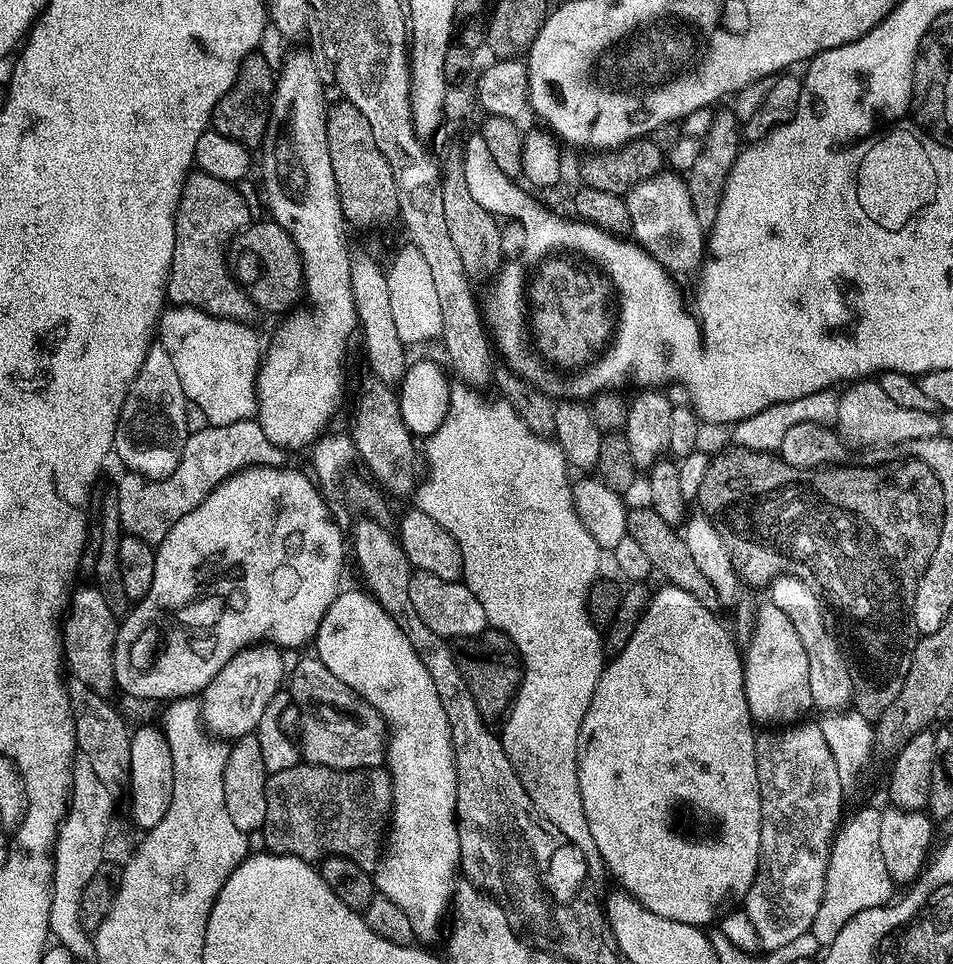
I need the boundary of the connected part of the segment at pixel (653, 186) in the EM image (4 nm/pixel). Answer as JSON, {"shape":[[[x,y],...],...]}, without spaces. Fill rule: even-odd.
{"shape":[[[672,170],[653,173],[631,185],[627,189],[626,199],[632,219],[631,235],[669,273],[695,273],[701,267],[704,248],[706,252],[706,228],[698,222],[694,202],[690,202],[688,181],[683,175]]]}

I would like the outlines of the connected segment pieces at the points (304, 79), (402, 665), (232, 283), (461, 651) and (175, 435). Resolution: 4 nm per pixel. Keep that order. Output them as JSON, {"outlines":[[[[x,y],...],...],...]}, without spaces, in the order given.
{"outlines":[[[[296,52],[285,55],[284,65],[278,69],[276,76],[276,89],[272,91],[272,102],[268,110],[268,125],[266,126],[266,134],[264,135],[264,143],[262,145],[262,153],[264,152],[264,176],[268,181],[264,184],[264,192],[268,195],[268,208],[274,214],[274,219],[277,224],[288,231],[288,236],[298,245],[300,252],[300,262],[304,266],[304,283],[303,291],[308,294],[309,308],[297,307],[295,310],[289,311],[283,317],[284,320],[276,328],[276,333],[272,336],[272,341],[267,341],[266,347],[262,352],[260,368],[256,372],[256,416],[258,422],[262,426],[262,430],[266,434],[266,438],[270,438],[270,442],[274,442],[281,450],[289,450],[288,448],[304,448],[316,443],[320,439],[324,428],[328,424],[328,419],[331,418],[332,412],[336,412],[340,408],[340,399],[344,396],[344,355],[348,352],[348,339],[352,336],[352,331],[355,333],[358,328],[356,319],[356,299],[354,298],[354,290],[350,286],[350,266],[354,255],[353,249],[348,249],[348,232],[346,221],[344,219],[344,211],[340,205],[338,198],[338,190],[334,182],[333,171],[331,170],[331,162],[329,151],[327,150],[327,130],[325,116],[326,101],[324,102],[324,84],[322,75],[315,69],[315,64],[312,61],[312,56],[307,52]]],[[[341,591],[330,610],[326,610],[326,618],[322,618],[322,626],[316,631],[314,655],[330,674],[334,674],[334,678],[338,678],[338,682],[350,686],[361,700],[370,702],[385,722],[386,771],[392,777],[392,814],[386,832],[386,847],[376,863],[376,891],[402,909],[417,941],[432,946],[440,936],[440,923],[443,920],[445,923],[449,915],[460,867],[456,829],[456,751],[452,749],[452,727],[446,718],[446,710],[442,710],[442,698],[438,698],[438,690],[434,690],[430,673],[426,666],[422,666],[422,658],[414,654],[414,646],[410,646],[410,638],[398,630],[398,622],[382,610],[376,599],[367,591],[359,591]]],[[[199,170],[188,173],[176,207],[174,254],[168,271],[166,296],[173,305],[200,308],[211,316],[247,321],[254,312],[252,300],[232,277],[226,259],[230,239],[253,223],[252,208],[235,183]]],[[[485,630],[478,636],[461,639],[455,645],[454,651],[458,670],[478,706],[480,715],[488,722],[492,722],[495,716],[503,717],[511,709],[522,679],[522,668],[510,651],[508,637],[503,632]]],[[[159,346],[149,348],[142,370],[132,381],[124,399],[112,443],[114,456],[125,464],[123,467],[127,471],[136,472],[145,480],[161,480],[174,474],[184,456],[184,444],[189,437],[186,420],[188,404],[170,354]]]]}

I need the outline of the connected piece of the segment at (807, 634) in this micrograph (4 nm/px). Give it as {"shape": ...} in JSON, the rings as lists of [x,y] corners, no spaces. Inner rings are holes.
{"shape":[[[780,576],[776,580],[773,580],[770,585],[770,591],[772,591],[772,594],[770,594],[770,601],[774,604],[774,606],[778,606],[778,609],[782,610],[783,613],[786,614],[786,617],[790,618],[790,620],[794,624],[795,632],[797,632],[797,634],[802,640],[803,649],[806,650],[807,661],[809,662],[810,668],[810,693],[813,694],[813,705],[815,705],[817,709],[819,709],[820,707],[822,710],[821,713],[824,714],[836,714],[839,713],[841,710],[847,709],[849,705],[851,705],[852,697],[854,695],[854,672],[853,669],[852,672],[850,669],[848,669],[849,661],[846,659],[846,656],[846,661],[844,661],[844,656],[842,653],[840,653],[841,645],[838,643],[838,640],[838,645],[836,645],[835,638],[832,637],[830,633],[828,633],[828,624],[826,621],[824,621],[824,612],[826,613],[826,608],[825,605],[822,603],[820,597],[816,595],[816,591],[814,591],[814,589],[812,589],[810,586],[806,586],[806,582],[802,582],[798,578],[794,578],[793,576]]]}

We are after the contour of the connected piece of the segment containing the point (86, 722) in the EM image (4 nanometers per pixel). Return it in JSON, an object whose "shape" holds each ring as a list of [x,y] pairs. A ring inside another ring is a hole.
{"shape":[[[69,679],[66,687],[72,717],[76,720],[74,734],[78,751],[90,758],[90,766],[94,766],[102,783],[109,786],[127,785],[130,780],[130,728],[124,725],[123,718],[108,705],[109,701],[105,697],[94,694],[94,690],[90,690],[90,686],[86,686],[81,680]]]}

